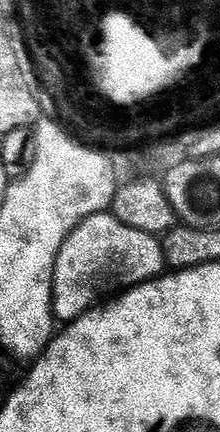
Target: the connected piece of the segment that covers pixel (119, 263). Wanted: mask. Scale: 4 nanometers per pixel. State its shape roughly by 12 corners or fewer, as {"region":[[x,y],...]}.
{"region":[[110,211],[57,254],[55,319],[164,272],[158,235]]}

